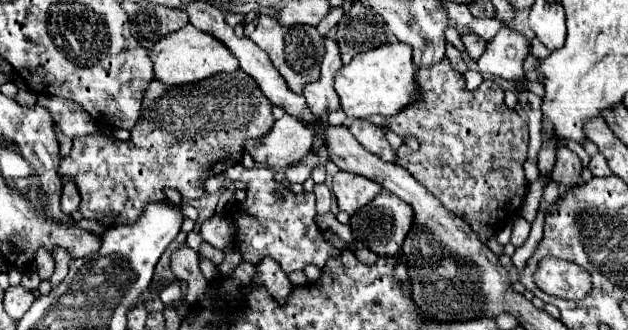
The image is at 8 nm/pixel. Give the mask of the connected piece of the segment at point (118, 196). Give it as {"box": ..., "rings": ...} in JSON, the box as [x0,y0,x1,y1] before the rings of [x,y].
{"box":[60,70,274,228],"rings":[[[242,70],[220,72],[186,86],[166,86],[154,78],[144,90],[142,112],[136,126],[130,130],[130,138],[126,142],[114,142],[98,132],[74,138],[72,154],[60,162],[60,178],[72,180],[78,186],[82,198],[78,210],[82,218],[100,222],[104,228],[110,228],[110,216],[114,224],[134,224],[142,216],[146,204],[168,202],[164,194],[166,188],[178,190],[184,198],[200,198],[204,194],[204,180],[238,164],[244,154],[244,142],[268,134],[274,122],[272,102],[256,86],[256,80]]]}

